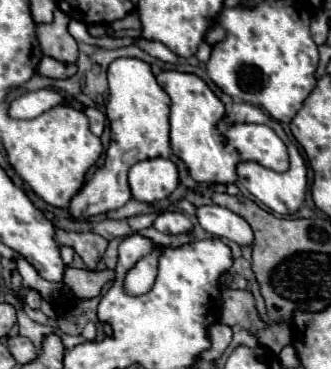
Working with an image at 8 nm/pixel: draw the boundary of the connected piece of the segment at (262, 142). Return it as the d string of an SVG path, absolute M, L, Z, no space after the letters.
M161 71L157 75L159 85L171 97L171 149L175 157L179 157L191 177L199 183L235 183L237 181L237 165L243 161L257 161L267 169L277 173L287 171L289 155L283 141L271 127L255 125L255 123L231 123L223 131L219 127L225 117L225 105L221 99L207 87L207 83L193 75L181 71Z

